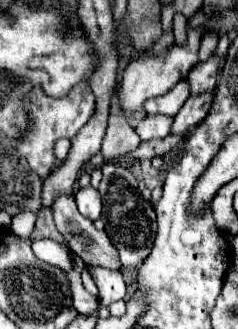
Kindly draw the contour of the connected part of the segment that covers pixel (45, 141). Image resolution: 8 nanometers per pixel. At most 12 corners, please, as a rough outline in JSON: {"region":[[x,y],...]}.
{"region":[[88,83],[64,99],[34,91],[36,127],[18,153],[32,171],[50,175],[54,143],[72,139],[94,111]]}

